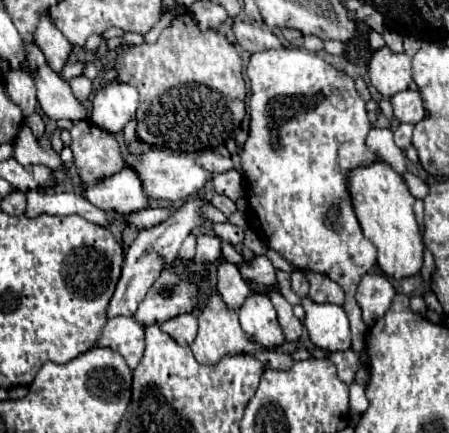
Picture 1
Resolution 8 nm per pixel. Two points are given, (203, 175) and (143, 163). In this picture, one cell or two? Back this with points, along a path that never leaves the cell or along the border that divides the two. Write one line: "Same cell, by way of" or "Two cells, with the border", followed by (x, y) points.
Same cell, by way of (174, 167)

